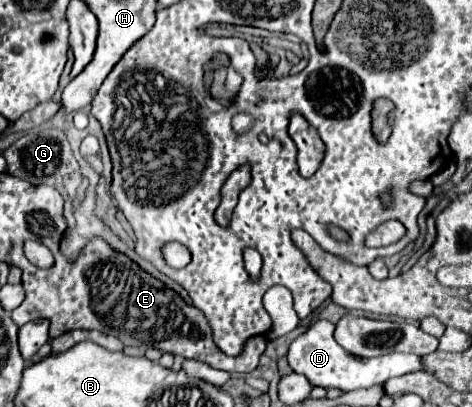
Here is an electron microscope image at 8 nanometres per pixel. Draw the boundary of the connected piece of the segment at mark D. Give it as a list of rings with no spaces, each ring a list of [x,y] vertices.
[[[317,321],[313,327],[309,327],[303,335],[299,335],[287,351],[287,361],[291,369],[299,375],[305,375],[311,385],[317,387],[335,387],[341,391],[353,391],[361,387],[373,387],[383,385],[391,377],[399,377],[411,371],[421,371],[421,357],[411,353],[389,353],[379,355],[373,359],[361,359],[351,353],[347,353],[333,337],[333,323],[329,321]]]

